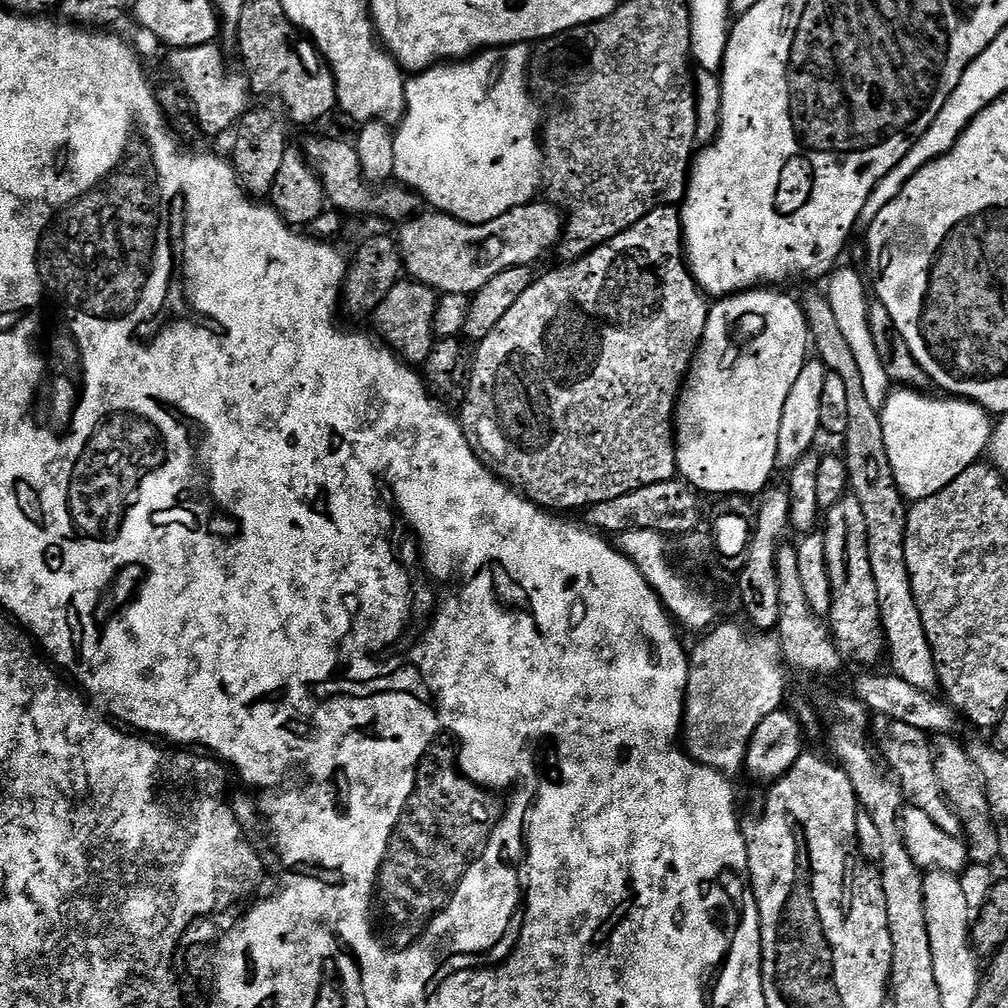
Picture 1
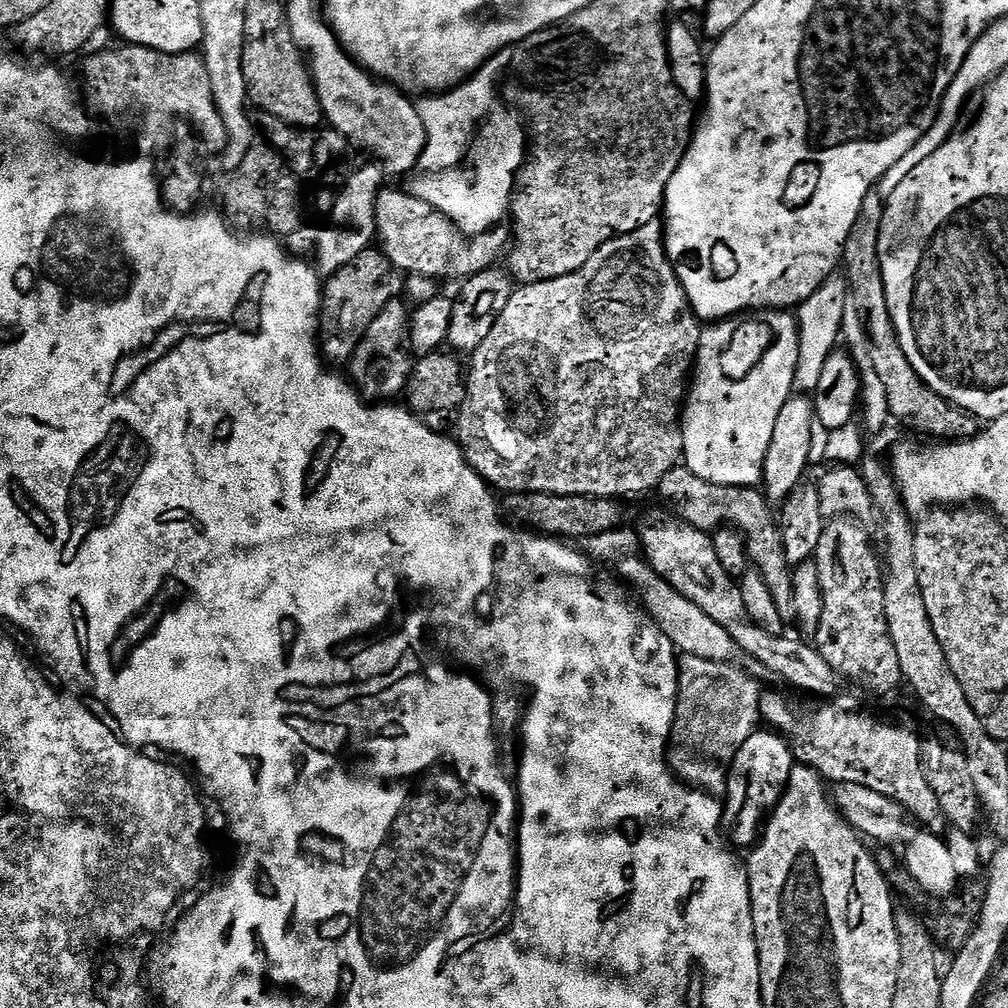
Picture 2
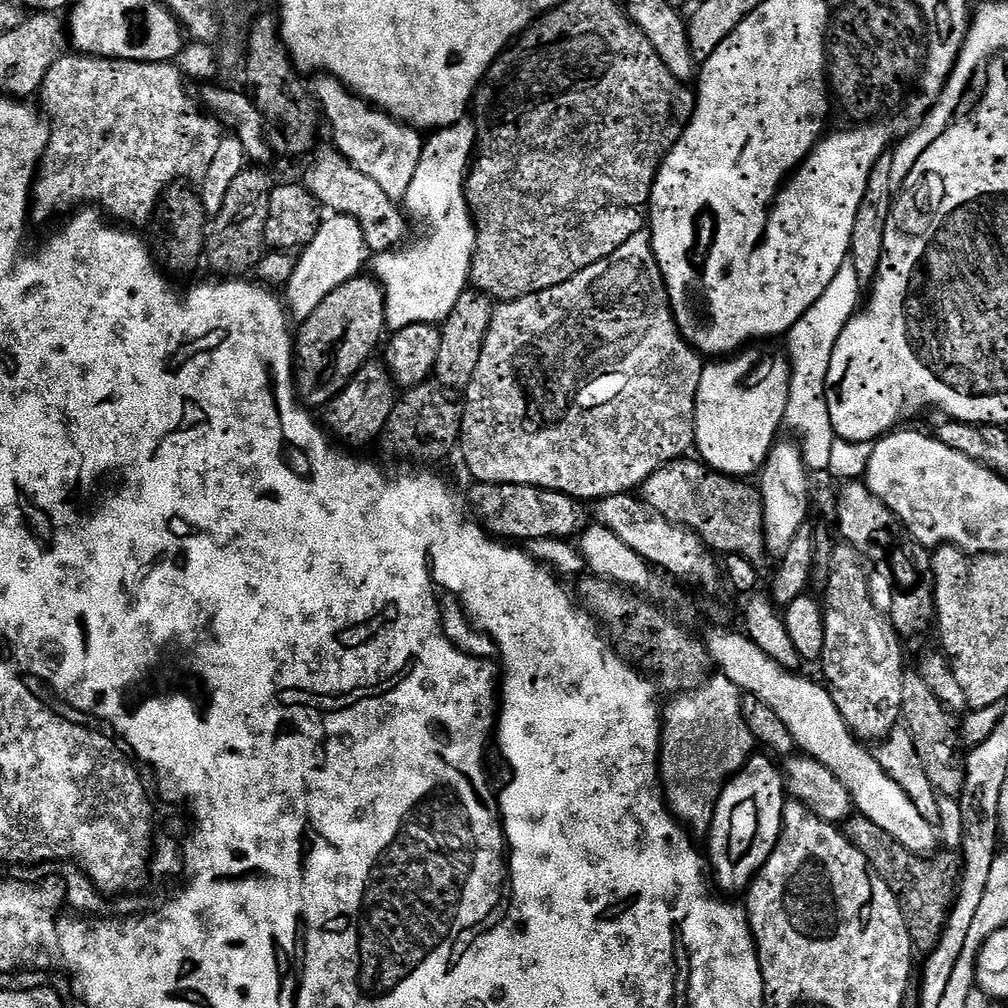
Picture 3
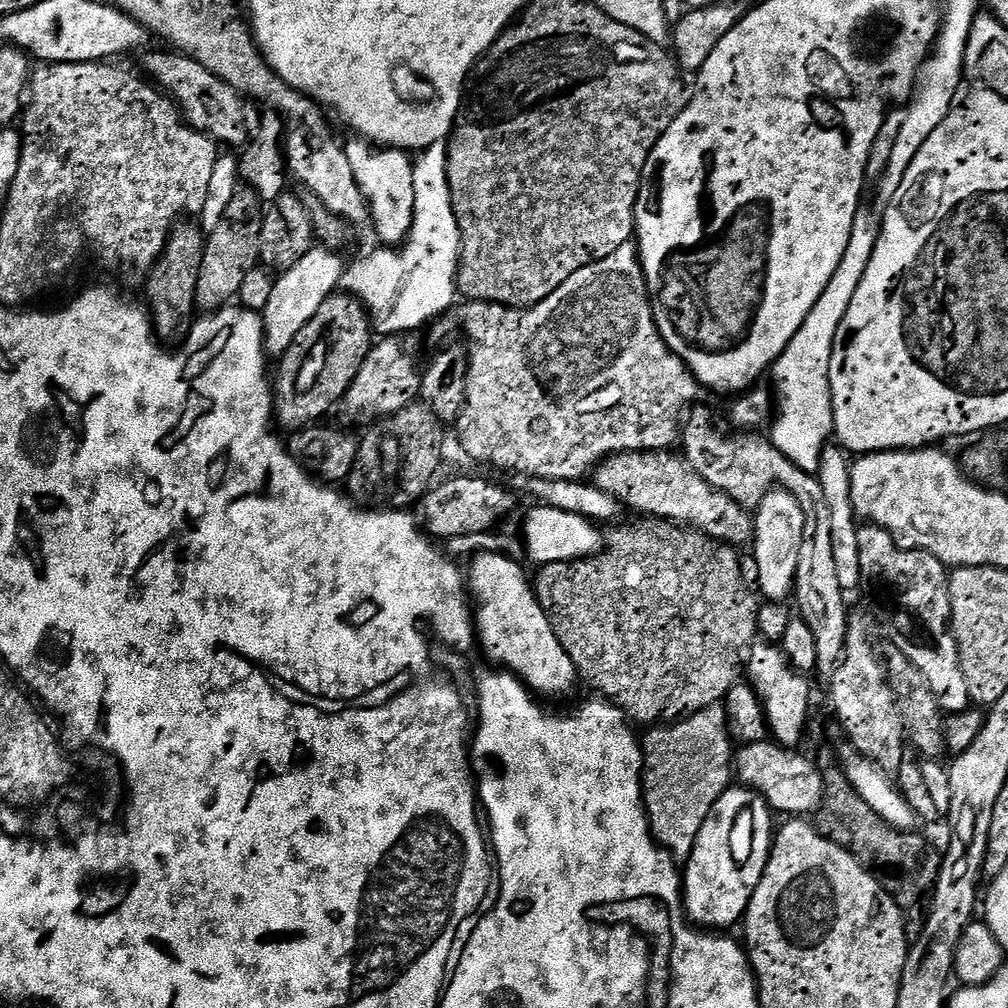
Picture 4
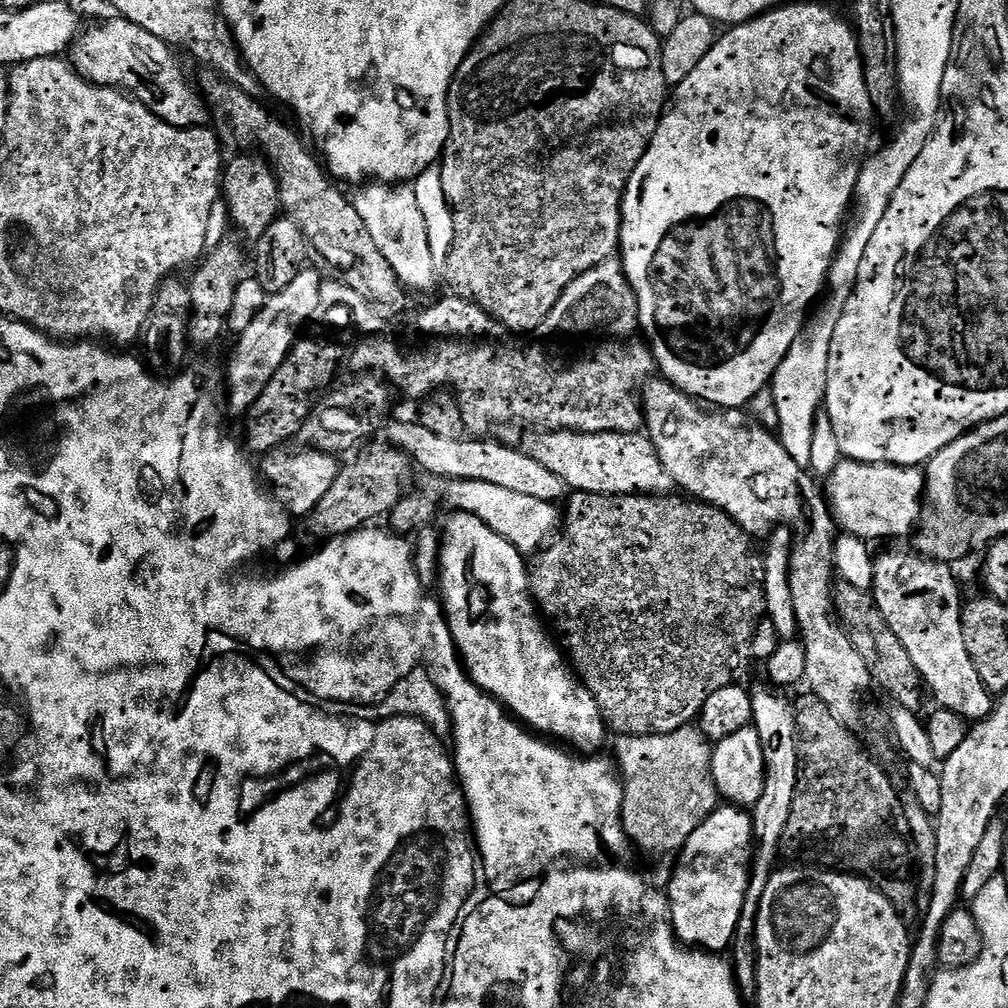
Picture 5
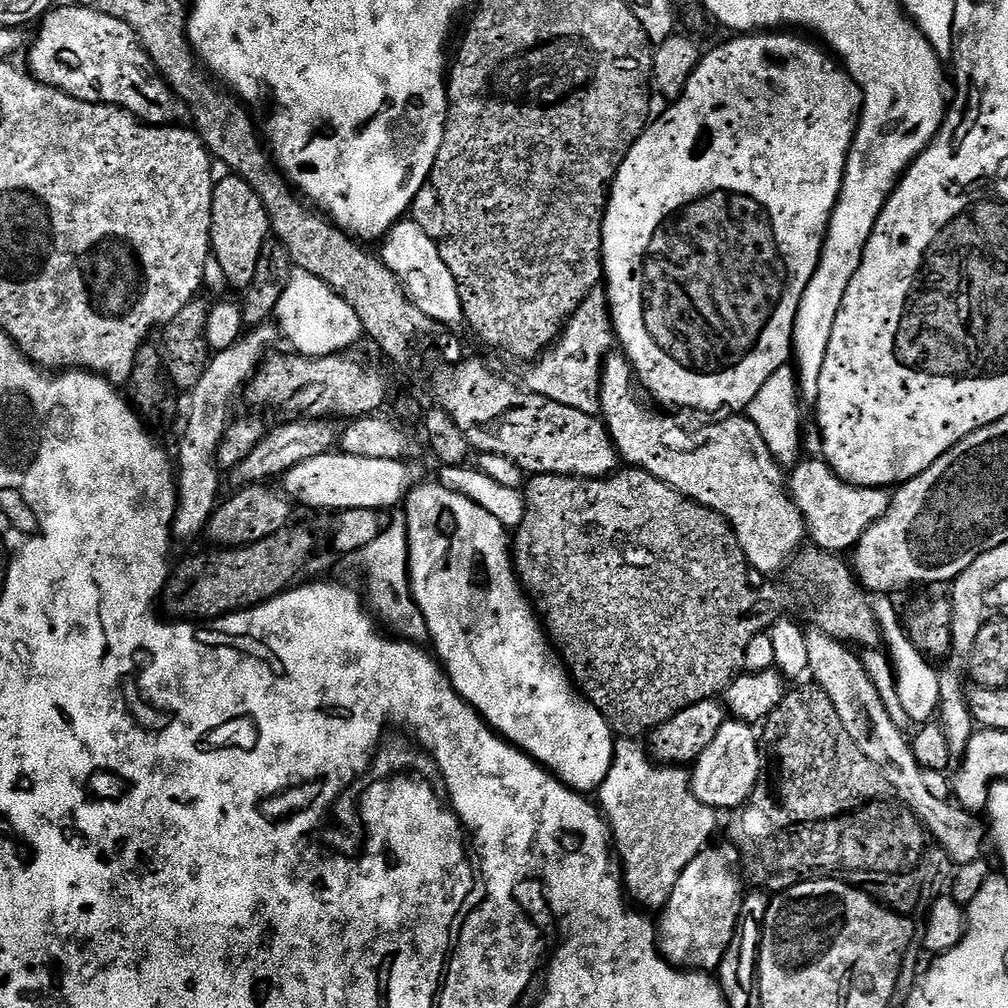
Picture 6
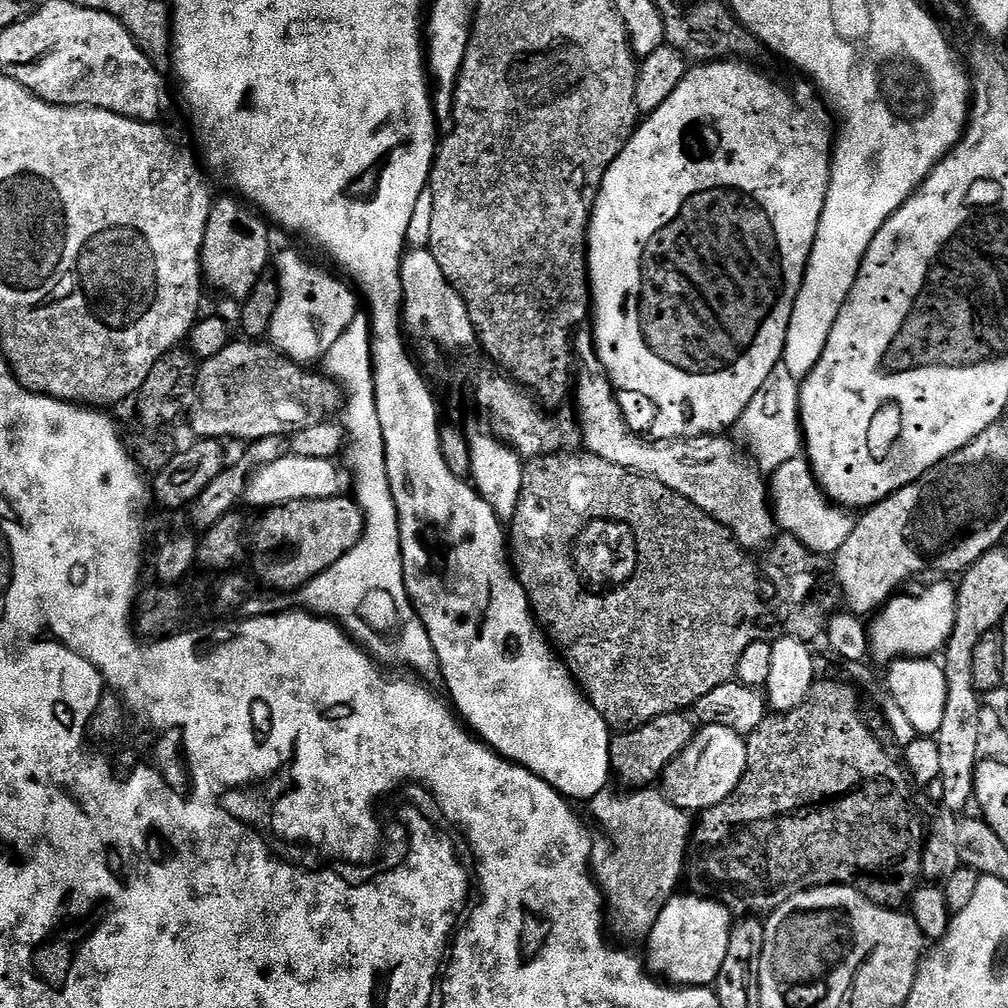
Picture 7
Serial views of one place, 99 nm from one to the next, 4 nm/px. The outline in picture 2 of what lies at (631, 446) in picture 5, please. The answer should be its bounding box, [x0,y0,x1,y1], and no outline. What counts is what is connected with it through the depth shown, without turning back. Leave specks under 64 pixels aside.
[658,466,793,621]

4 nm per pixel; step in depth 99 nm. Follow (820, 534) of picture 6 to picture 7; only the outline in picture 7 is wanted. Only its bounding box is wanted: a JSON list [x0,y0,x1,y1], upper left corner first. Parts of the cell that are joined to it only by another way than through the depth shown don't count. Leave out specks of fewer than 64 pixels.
[770,455,857,558]

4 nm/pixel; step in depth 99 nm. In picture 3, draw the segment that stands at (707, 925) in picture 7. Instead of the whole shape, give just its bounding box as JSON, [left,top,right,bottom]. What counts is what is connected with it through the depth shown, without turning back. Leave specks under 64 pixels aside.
[706,755,784,894]

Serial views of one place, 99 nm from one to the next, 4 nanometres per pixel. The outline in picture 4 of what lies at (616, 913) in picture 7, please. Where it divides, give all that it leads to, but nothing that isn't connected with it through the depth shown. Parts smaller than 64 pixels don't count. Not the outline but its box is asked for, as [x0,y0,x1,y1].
[642,703,734,858]

